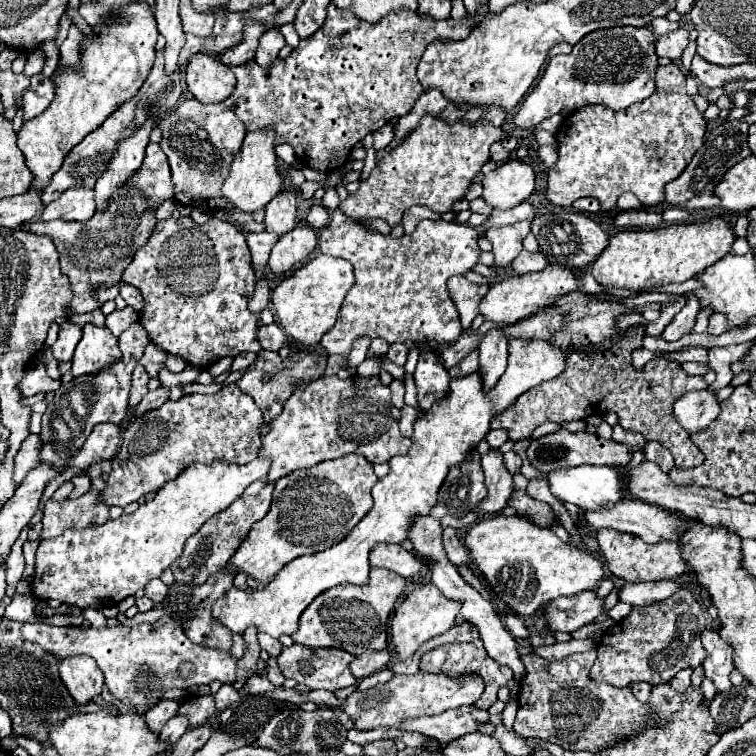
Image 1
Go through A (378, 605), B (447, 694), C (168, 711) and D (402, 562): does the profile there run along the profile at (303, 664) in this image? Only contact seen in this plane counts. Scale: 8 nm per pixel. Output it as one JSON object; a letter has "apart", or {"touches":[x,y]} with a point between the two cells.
{"A":{"touches":[325,647]},"B":{"touches":[322,689]},"C":"apart","D":"apart"}

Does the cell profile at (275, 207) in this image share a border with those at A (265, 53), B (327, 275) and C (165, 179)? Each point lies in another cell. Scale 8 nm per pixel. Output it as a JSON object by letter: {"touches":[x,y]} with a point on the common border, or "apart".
{"A":"apart","B":"apart","C":"apart"}

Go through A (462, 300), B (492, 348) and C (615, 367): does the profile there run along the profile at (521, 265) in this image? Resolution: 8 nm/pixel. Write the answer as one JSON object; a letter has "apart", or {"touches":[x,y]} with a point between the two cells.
{"A":"apart","B":"apart","C":"apart"}

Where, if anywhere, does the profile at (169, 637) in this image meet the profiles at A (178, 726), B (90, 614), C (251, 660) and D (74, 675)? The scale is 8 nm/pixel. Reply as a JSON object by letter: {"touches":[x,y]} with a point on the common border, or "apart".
{"A":"apart","B":{"touches":[98,627]},"C":{"touches":[235,670]},"D":{"touches":[92,659]}}

